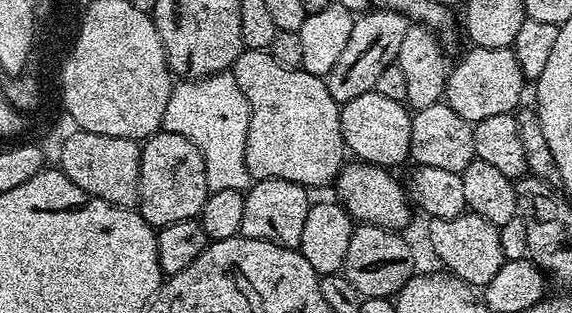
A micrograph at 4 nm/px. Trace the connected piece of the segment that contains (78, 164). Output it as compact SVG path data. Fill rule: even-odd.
M74 130L63 142L56 164L69 180L76 182L76 186L80 186L80 190L88 195L100 198L112 206L134 208L140 190L141 157L142 144L139 141Z

